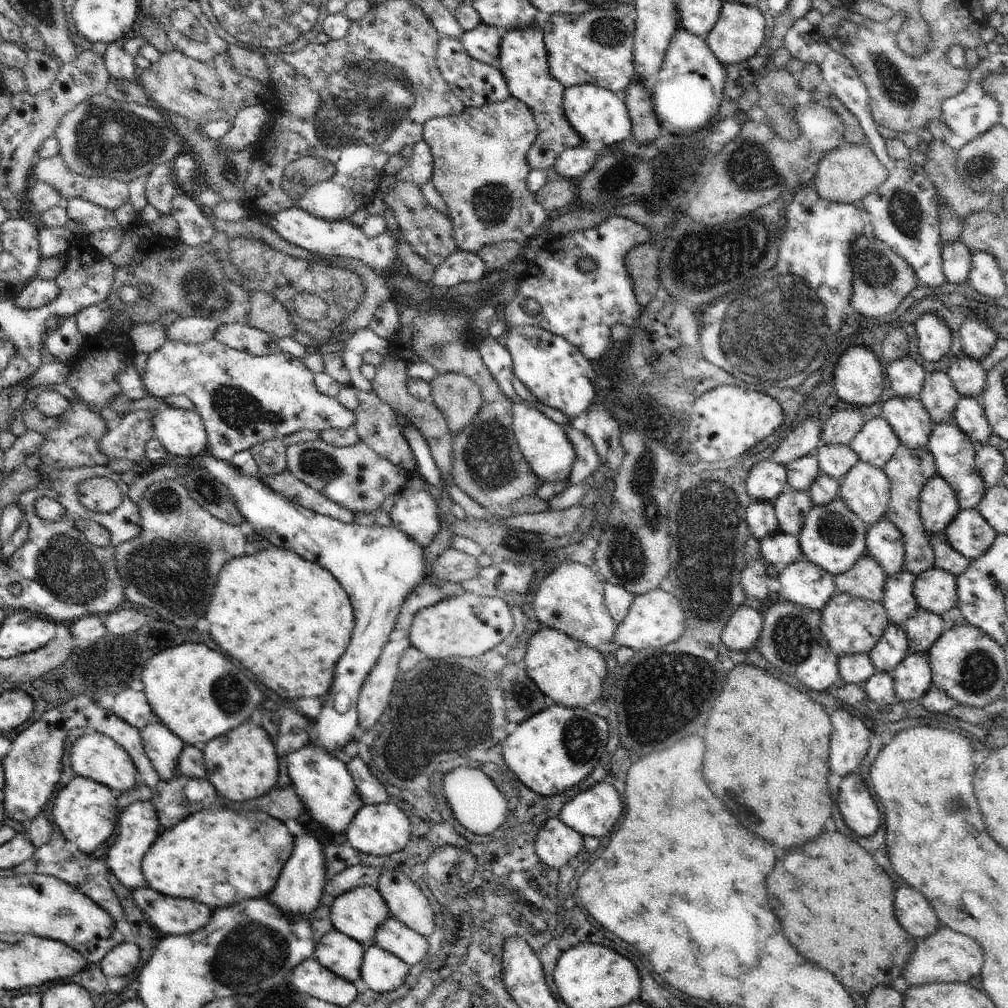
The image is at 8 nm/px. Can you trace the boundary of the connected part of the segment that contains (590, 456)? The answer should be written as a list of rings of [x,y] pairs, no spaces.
[[[569,424],[562,425],[562,431],[570,440],[570,444],[574,446],[574,452],[576,452],[576,458],[574,458],[570,472],[569,485],[580,484],[580,482],[589,479],[592,472],[603,471],[592,440],[586,436],[584,431],[577,430]]]

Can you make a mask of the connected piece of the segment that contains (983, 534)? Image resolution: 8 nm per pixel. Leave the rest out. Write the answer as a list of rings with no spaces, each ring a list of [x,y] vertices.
[[[965,509],[946,526],[945,540],[970,561],[981,558],[994,544],[997,533],[977,509]]]

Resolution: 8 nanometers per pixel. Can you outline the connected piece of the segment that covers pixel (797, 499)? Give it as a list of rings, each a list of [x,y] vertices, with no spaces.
[[[787,489],[774,502],[779,529],[786,534],[800,535],[806,516],[813,508],[809,491]]]

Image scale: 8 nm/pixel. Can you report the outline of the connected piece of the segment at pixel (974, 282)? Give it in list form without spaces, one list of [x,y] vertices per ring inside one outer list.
[[[976,252],[971,260],[969,284],[972,290],[988,300],[997,300],[1006,295],[1005,272],[998,266],[996,258],[988,252]]]

